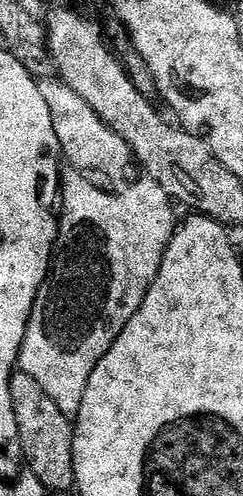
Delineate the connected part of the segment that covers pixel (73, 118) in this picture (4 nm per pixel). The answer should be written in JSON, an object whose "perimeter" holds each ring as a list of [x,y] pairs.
{"perimeter":[[[50,79],[40,80],[39,90],[45,103],[49,103],[53,131],[57,131],[59,140],[63,214],[60,212],[57,217],[59,233],[53,238],[51,270],[37,291],[19,352],[18,368],[33,375],[33,379],[49,391],[57,407],[74,419],[81,411],[81,399],[85,387],[89,387],[89,375],[93,375],[105,351],[113,347],[125,323],[137,315],[153,279],[157,279],[157,271],[177,228],[176,206],[169,194],[139,168],[125,139],[114,133],[95,114],[93,107],[73,91],[73,87],[61,80]]]}

